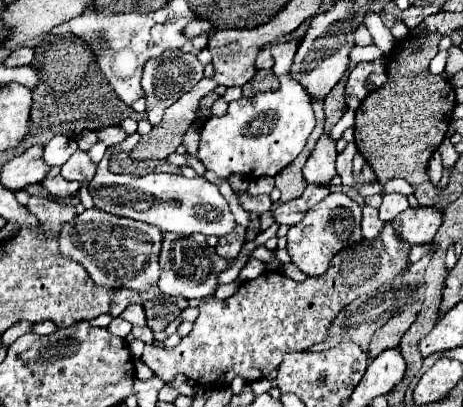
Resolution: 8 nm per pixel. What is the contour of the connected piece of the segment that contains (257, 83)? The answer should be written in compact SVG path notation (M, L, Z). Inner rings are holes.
M260 69L254 77L252 77L252 81L248 81L244 87L242 87L242 93L244 93L244 97L252 97L252 95L256 95L256 93L260 93L260 91L274 91L274 89L278 89L280 87L280 83L278 83L278 77L274 75L274 71L264 71L264 69Z

